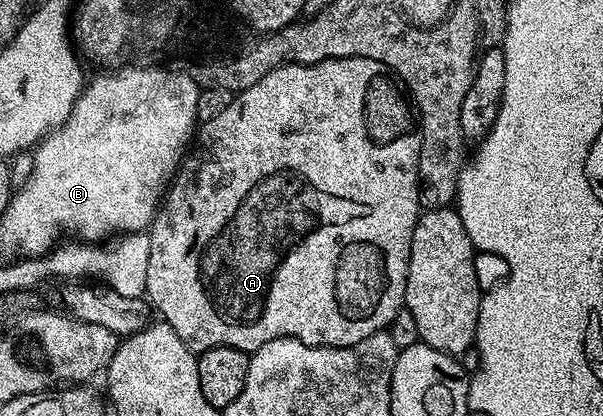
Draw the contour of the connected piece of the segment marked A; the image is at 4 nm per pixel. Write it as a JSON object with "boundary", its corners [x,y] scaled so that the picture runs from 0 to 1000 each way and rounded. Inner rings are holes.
{"boundary":[[[575,135],[536,144],[526,154],[461,159],[448,168],[441,188],[421,197],[415,216],[390,224],[381,255],[375,255],[362,284],[337,291],[335,305],[323,320],[322,353],[307,373],[265,498],[252,522],[245,558],[249,630],[242,630],[239,690],[239,712],[262,752],[264,767],[285,786],[289,803],[308,822],[317,846],[330,851],[355,832],[381,832],[416,851],[441,832],[441,822],[476,808],[514,832],[572,837],[600,822],[600,813],[614,813],[614,803],[642,791],[653,755],[670,738],[680,591],[687,572],[687,543],[700,507],[693,409],[697,361],[687,361],[697,351],[600,351],[597,322],[604,317],[604,260],[630,260],[633,274],[637,260],[643,260],[650,274],[653,255],[653,274],[663,274],[665,236],[667,245],[680,245],[663,195],[633,149],[620,149],[620,139]],[[584,284],[597,284],[600,298],[594,303],[590,288],[584,298]]]}

